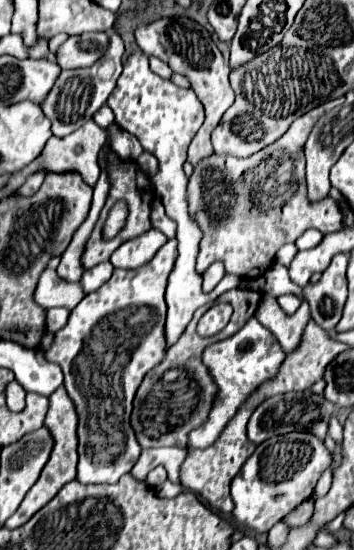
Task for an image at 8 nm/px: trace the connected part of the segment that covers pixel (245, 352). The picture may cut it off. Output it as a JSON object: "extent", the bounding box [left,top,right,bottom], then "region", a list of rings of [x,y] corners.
{"extent":[190,318,284,448],"region":[[[250,318],[246,322],[246,326],[240,332],[236,332],[234,336],[208,346],[204,350],[202,362],[208,366],[208,370],[210,370],[216,386],[218,386],[218,398],[216,398],[216,404],[214,404],[214,408],[210,412],[210,418],[200,428],[190,432],[190,444],[194,448],[210,446],[220,436],[220,432],[224,430],[226,422],[244,404],[244,400],[262,382],[266,382],[266,380],[270,380],[272,376],[278,374],[278,368],[280,368],[282,360],[284,360],[282,346],[278,344],[278,340],[256,318]]]}

